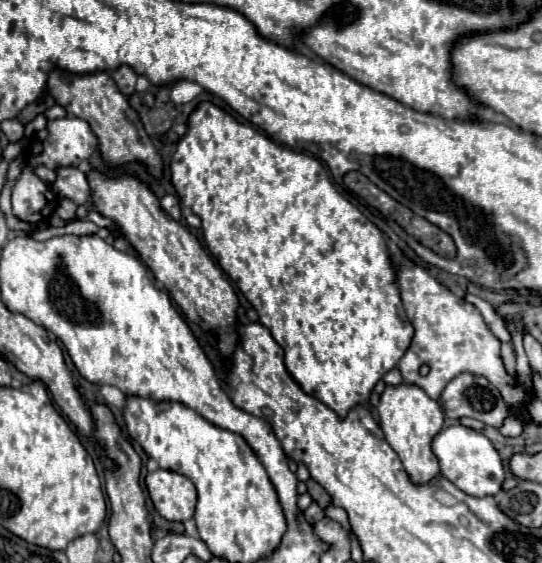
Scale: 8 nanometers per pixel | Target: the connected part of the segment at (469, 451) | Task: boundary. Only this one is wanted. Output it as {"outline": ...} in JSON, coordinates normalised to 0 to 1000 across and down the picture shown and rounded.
{"outline":[[[852,753],[819,760],[797,785],[797,799],[812,817],[815,845],[827,849],[838,863],[856,870],[867,881],[915,881],[926,870],[930,860],[930,828],[919,799],[908,792],[908,785],[871,760],[860,760]]]}

